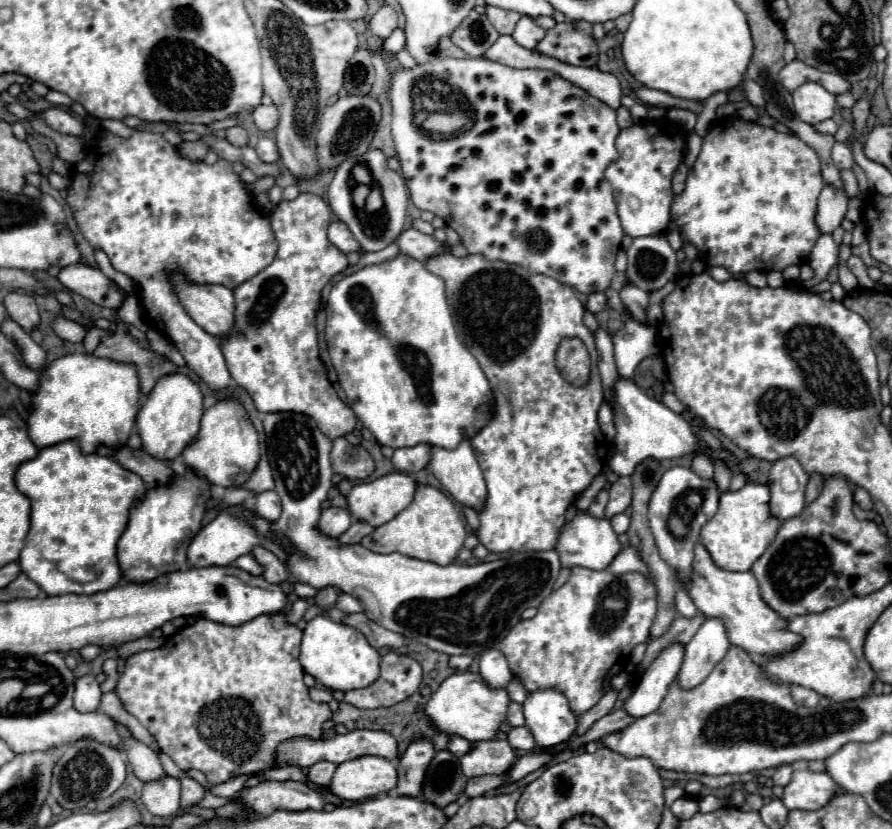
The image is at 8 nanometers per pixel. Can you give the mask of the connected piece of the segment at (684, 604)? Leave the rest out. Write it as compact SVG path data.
M678 589L678 591L676 591L676 609L678 609L678 613L684 615L684 617L694 617L694 615L698 615L696 605L692 603L692 599L688 597L688 593L686 593L684 589Z

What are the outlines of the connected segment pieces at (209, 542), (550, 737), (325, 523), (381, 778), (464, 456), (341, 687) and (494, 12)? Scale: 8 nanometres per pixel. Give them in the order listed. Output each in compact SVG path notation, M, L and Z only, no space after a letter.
M236 505L236 507L230 507L222 513L218 513L206 527L202 527L198 531L198 535L190 541L188 545L188 551L186 551L186 557L188 557L188 563L190 567L228 567L232 565L238 557L250 553L252 545L262 545L266 549L270 549L283 563L287 563L287 554L282 551L278 545L274 545L272 541L264 539L264 537L258 537L256 531L244 521L238 517L238 511L244 509L242 505Z
M544 689L530 693L522 707L526 727L530 729L536 747L548 749L574 735L576 715L570 711L570 705L560 691Z
M328 507L322 511L322 515L318 519L318 531L322 531L324 535L328 535L332 539L340 537L350 525L352 525L352 517L346 509Z
M366 755L340 763L332 777L330 791L346 801L364 801L392 791L396 781L396 763Z
M460 441L454 449L430 447L430 471L442 487L462 505L480 509L486 499L486 483L476 455L468 441Z
M318 615L308 621L300 645L300 663L304 671L326 689L344 693L368 687L380 675L380 653L372 649L368 641L364 641L362 633L356 633L356 629L348 629L348 625L332 621L328 615Z
M486 7L486 17L492 21L492 25L496 27L496 31L500 35L512 35L514 27L522 15L516 11L500 9L500 7Z

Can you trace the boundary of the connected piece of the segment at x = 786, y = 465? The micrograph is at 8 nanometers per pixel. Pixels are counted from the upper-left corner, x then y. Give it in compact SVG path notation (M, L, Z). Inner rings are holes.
M784 457L772 463L768 473L770 487L770 511L780 521L800 515L806 505L808 473L794 457Z

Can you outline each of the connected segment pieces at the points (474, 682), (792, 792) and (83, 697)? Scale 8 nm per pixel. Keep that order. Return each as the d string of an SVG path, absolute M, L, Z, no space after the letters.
M458 671L450 675L448 679L444 679L438 691L432 693L432 697L426 703L424 713L438 731L446 735L460 735L476 743L476 741L494 739L500 725L504 723L508 703L510 699L506 695L506 689L488 689L488 685L484 685L478 673Z
M808 769L794 771L792 781L784 787L782 803L788 809L822 809L826 807L836 795L840 787L828 777L828 773L810 773Z
M84 675L76 679L76 693L74 693L74 709L80 713L92 713L100 709L102 691L94 675Z

